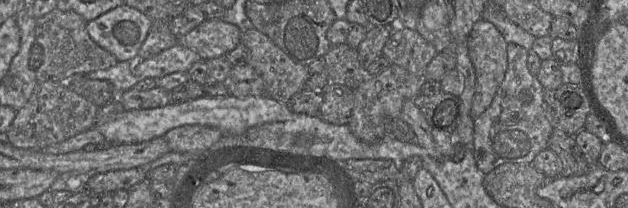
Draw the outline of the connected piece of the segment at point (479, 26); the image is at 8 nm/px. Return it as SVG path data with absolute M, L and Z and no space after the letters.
M481 18L468 36L468 53L476 74L476 90L471 108L473 120L478 118L492 103L494 96L504 80L508 68L508 43L491 22Z

